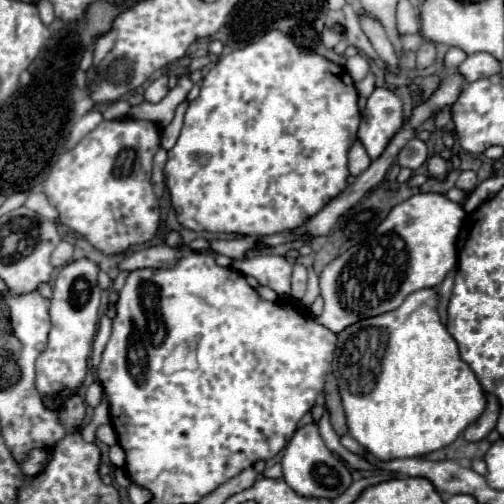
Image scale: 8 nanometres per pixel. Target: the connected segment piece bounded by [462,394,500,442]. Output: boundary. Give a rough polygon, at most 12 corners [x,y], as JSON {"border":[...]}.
{"border":[[486,394],[486,410],[462,434],[470,442],[486,438],[496,426],[500,402]]}

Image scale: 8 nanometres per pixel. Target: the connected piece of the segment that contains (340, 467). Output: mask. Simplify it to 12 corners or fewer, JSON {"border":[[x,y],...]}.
{"border":[[310,422],[296,430],[280,464],[306,498],[334,500],[352,484]]}

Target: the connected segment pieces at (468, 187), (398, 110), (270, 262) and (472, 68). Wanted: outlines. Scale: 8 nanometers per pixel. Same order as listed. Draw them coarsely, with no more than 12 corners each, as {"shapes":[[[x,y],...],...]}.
{"shapes":[[[460,172],[456,188],[472,192],[478,184],[476,172]],[[386,88],[368,98],[358,130],[376,160],[402,126],[402,100]],[[256,254],[232,268],[290,296],[292,264],[284,256]],[[486,52],[468,56],[456,70],[470,84],[500,72]]]}

